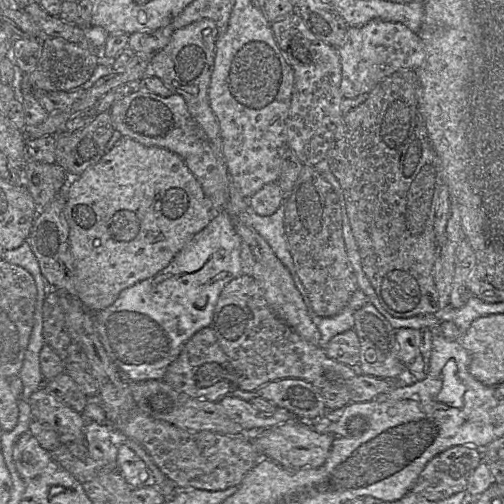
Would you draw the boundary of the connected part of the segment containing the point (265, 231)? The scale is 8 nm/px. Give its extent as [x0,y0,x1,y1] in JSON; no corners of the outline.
[241,203,299,277]

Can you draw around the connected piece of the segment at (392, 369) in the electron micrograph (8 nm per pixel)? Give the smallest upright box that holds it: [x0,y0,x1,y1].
[354,303,408,379]

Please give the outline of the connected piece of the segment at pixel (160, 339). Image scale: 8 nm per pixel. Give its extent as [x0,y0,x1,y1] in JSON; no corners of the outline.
[95,211,242,380]

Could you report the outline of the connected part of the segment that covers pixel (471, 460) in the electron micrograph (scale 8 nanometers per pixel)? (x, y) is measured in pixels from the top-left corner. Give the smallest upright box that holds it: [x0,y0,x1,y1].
[409,445,482,501]

